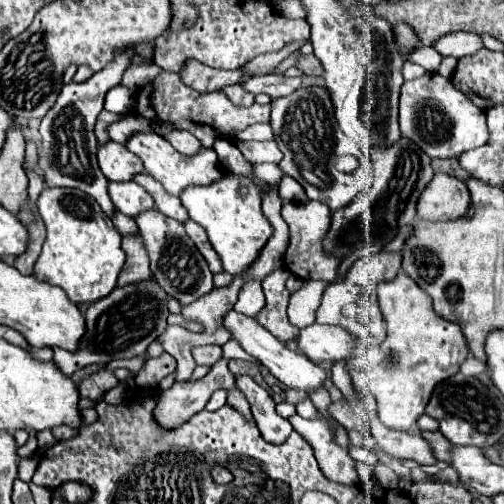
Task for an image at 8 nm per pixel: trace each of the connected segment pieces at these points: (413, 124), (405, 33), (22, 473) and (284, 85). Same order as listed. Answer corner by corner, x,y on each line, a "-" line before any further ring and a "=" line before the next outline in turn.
424,73
414,81
406,81
400,91
400,131
422,147
430,157
460,157
464,151
482,147
490,139
486,115
466,95
462,95
450,79
440,73
=
398,23
398,25
394,25
394,35
396,35
396,43
398,43
398,47
404,51
404,53
408,53
410,49
414,49
420,41
418,41
418,37
416,37
416,33
414,31
410,31
412,27
408,27
408,25
404,25
404,23
=
30,455
30,457
24,457
20,459
20,465
18,465
18,477
26,483
30,483
34,471
36,471
36,465
38,465
38,459
36,455
=
254,75
242,81
242,87
250,93
266,93
272,99
290,95
302,85
302,77
286,77
286,75

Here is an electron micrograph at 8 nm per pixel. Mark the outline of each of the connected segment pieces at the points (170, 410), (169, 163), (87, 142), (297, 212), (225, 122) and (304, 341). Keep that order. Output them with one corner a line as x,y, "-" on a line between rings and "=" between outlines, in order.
230,339
228,343
224,343
224,359
220,359
216,365
212,365
210,371
208,371
208,375
204,375
204,377
198,379
198,381
174,383
170,389
162,391
160,401
158,401
158,407
156,407
156,419
158,419
158,423
160,423
162,427
168,427
168,429
178,427
178,423
184,423
184,421
190,419
194,413
202,411
202,409
206,407
206,403
210,401
210,397
212,397
212,393
214,393
216,389
228,389
228,391
230,391
230,393
228,393
228,403
230,403
242,417
246,417
246,419
250,419
250,421
254,423
248,401
246,401
246,399
242,397
242,393
234,387
234,375
232,375
230,369
228,369
228,361
230,361
230,359
248,359
248,361
256,361
256,359
250,357
234,339
=
148,131
148,133
134,133
126,143
124,143
132,153
136,153
142,163
144,163
144,171
148,175
152,175
156,181
162,183
162,187
166,187
166,191
170,195
178,195
184,187
194,185
194,183
202,183
208,185
216,179
222,177
222,173
226,173
226,169
220,165
216,153
212,149
202,149
198,155
182,155
178,153
162,135
=
130,49
118,51
114,57
114,63
108,63
102,71
94,73
88,81
64,85
54,107
46,113
40,125
42,145
38,149
38,171
42,171
44,183
48,187
72,187
88,193
98,201
98,205
108,217
112,217
116,209
110,203
110,197
106,191
108,179
102,175
96,161
98,141
94,135
94,125
96,125
98,113
104,109
106,91
120,83
122,73
130,65
130,55
132,55
=
318,201
284,203
282,217
290,227
290,245
284,255
286,269
304,281
308,281
308,279
334,281
340,261
322,251
322,237
328,233
328,227
330,227
330,209
=
160,73
158,79
148,83
136,93
135,108
131,112
137,115
144,115
144,118
160,123
174,123
178,129
186,129
194,133
204,147
212,147
216,137
232,137
236,131
246,129
254,123
268,123
270,121
271,103
252,107
236,107
226,99
222,91
214,93
198,93
184,85
176,73
=
320,323
304,327
296,343
298,343
298,351
318,365
346,359
352,355
352,347
354,347
352,337
342,327
320,325

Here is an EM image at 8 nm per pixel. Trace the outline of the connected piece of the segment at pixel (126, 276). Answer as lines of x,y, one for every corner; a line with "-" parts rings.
122,237
122,249
126,251
126,263
120,271
116,287
126,287
130,283
152,279
152,271
148,267
148,255
140,237

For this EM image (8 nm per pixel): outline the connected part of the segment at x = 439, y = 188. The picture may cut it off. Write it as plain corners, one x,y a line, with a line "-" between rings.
436,173
422,191
416,213
420,219
458,219
468,211
470,193
464,181
448,173

